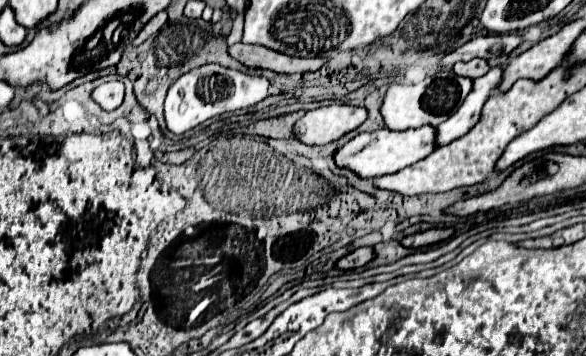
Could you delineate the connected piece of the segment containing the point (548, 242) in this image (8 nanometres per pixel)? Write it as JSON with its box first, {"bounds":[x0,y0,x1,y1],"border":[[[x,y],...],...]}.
{"bounds":[516,236,554,248],"border":[[[554,236],[536,238],[536,240],[524,240],[524,242],[518,242],[516,246],[522,246],[522,248],[552,248],[554,246]]]}

